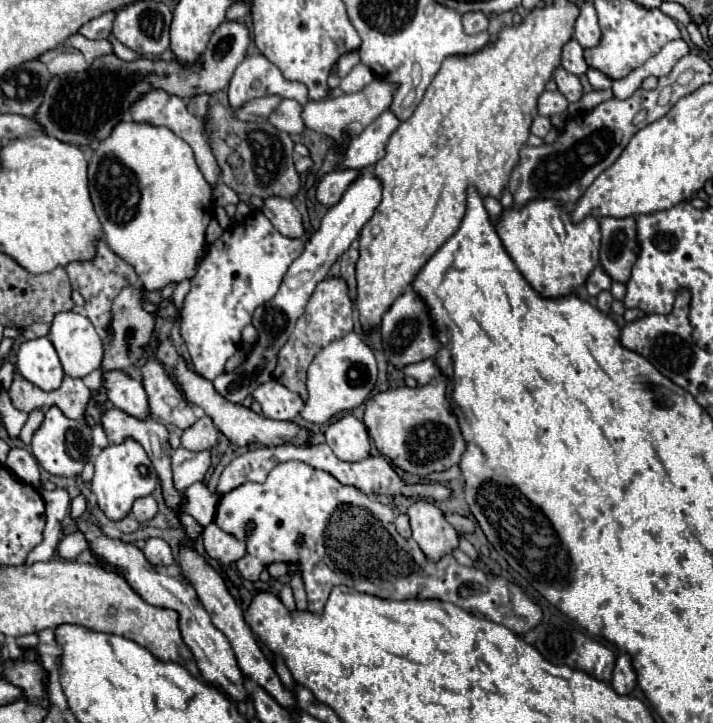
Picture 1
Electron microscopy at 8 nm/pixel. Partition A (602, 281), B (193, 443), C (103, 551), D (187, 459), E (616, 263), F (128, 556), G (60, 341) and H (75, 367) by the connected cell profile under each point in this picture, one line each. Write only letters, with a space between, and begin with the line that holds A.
A
B
C F
D
E
G H

